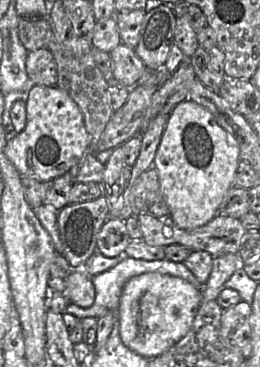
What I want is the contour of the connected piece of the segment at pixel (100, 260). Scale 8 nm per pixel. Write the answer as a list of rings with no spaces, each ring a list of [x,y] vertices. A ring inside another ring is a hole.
[[[97,250],[85,262],[83,269],[92,276],[92,281],[96,291],[95,301],[90,307],[83,308],[71,302],[71,300],[68,298],[68,303],[65,308],[65,312],[75,315],[80,320],[85,317],[95,317],[99,319],[111,311],[116,311],[118,309],[122,290],[126,282],[132,277],[141,275],[143,273],[159,272],[182,278],[200,290],[201,293],[202,289],[204,288],[204,284],[197,280],[194,274],[184,265],[183,262],[174,262],[167,259],[144,260],[132,258],[128,255],[122,257],[106,257]]]

